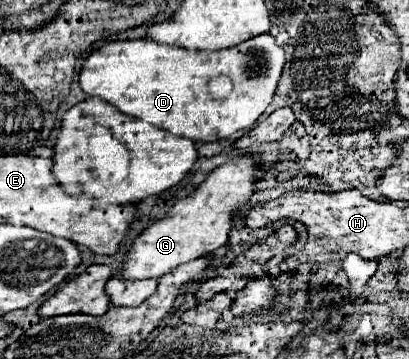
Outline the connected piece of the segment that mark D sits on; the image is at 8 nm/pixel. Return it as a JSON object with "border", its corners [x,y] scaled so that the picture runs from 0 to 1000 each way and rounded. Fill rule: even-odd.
{"border":[[[641,95],[621,111],[601,111],[601,123],[582,123],[582,134],[553,134],[543,145],[479,145],[416,134],[377,123],[362,106],[347,106],[308,117],[264,117],[244,139],[225,145],[205,167],[205,184],[191,206],[191,228],[215,267],[244,267],[249,279],[293,301],[303,318],[367,340],[381,357],[396,357],[425,379],[465,384],[474,396],[523,396],[533,384],[557,384],[582,362],[606,362],[626,345],[636,318],[665,284],[689,189],[694,145],[660,95]],[[533,212],[553,212],[567,234],[562,256],[548,273],[528,273],[509,251],[513,223]]]}

